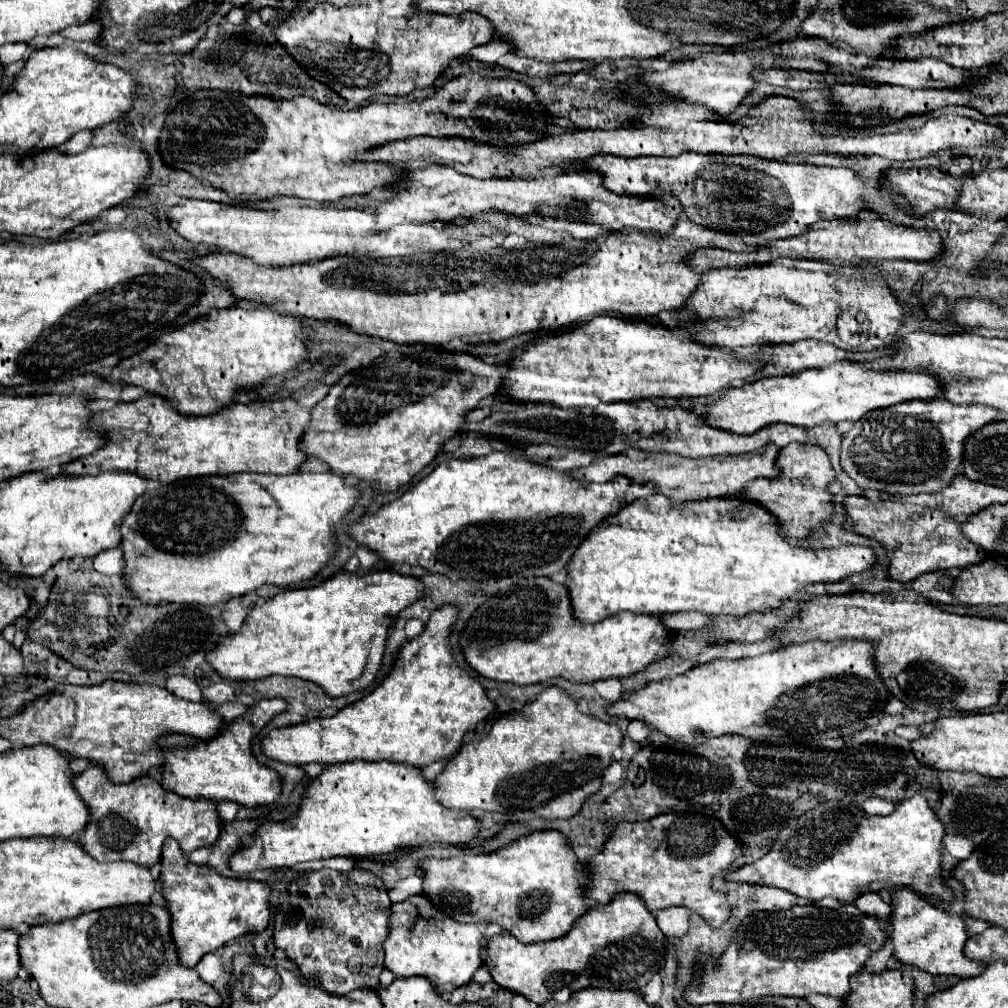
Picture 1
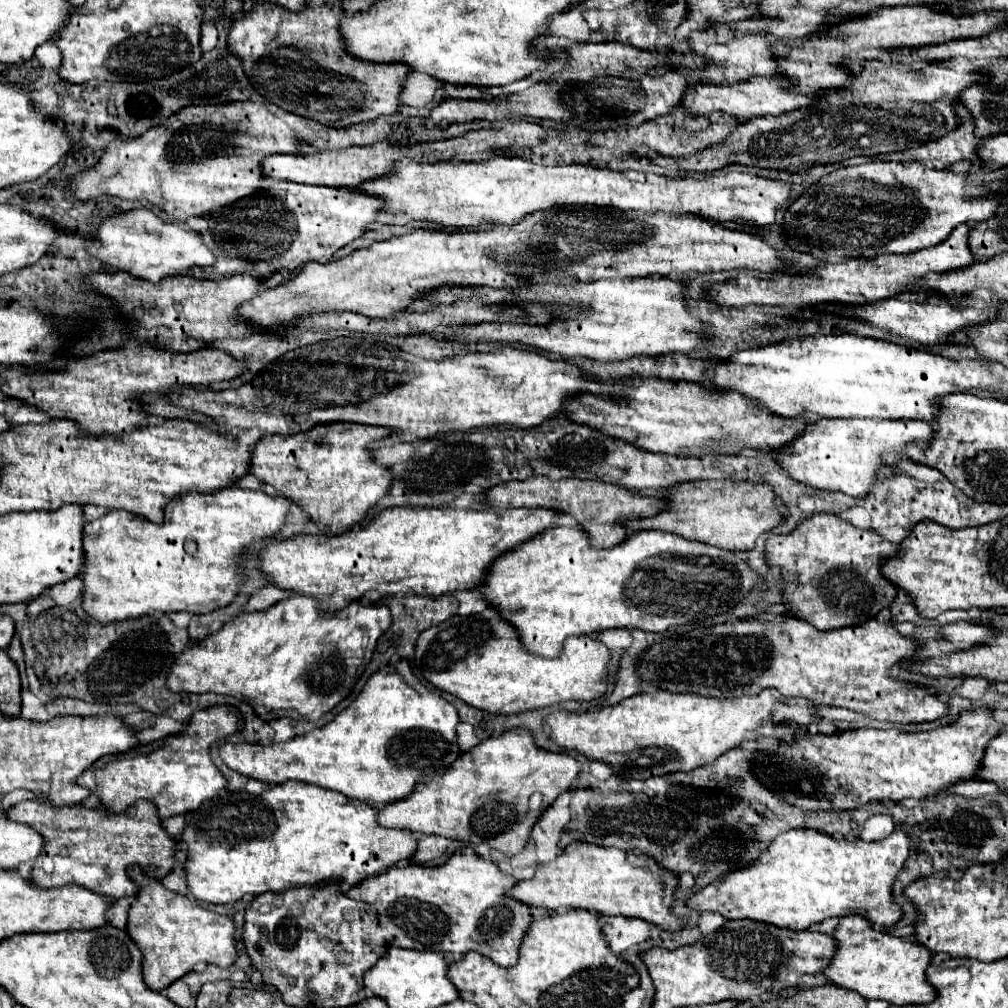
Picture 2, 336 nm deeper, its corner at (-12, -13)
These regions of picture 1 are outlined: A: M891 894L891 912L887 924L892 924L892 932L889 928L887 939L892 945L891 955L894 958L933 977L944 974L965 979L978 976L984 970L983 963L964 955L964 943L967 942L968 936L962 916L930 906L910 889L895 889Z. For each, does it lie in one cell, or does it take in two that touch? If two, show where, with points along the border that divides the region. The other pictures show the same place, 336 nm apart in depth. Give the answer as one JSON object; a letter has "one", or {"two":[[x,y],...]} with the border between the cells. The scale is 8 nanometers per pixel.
{"A":"one"}

